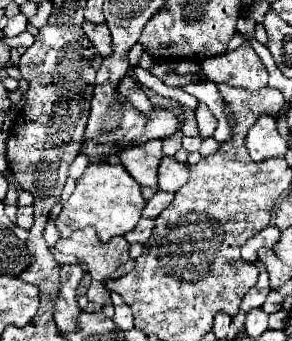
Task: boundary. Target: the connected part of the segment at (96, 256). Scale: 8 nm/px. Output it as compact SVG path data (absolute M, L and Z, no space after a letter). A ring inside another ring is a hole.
M86 227L82 231L72 233L68 239L60 239L56 243L56 249L60 253L76 255L78 261L84 263L86 269L90 271L92 283L88 287L86 297L98 305L108 303L110 293L104 281L110 277L110 273L114 273L118 267L122 267L130 259L128 257L130 245L126 243L126 239L118 237L118 239L112 239L110 243L98 243L94 229Z

